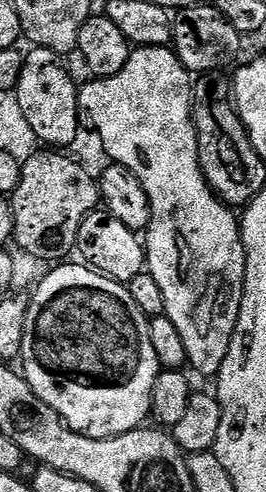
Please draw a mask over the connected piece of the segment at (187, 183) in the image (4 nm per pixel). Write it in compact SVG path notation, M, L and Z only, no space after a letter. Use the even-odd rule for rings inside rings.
M160 45L137 47L130 52L127 67L123 67L123 71L119 75L98 77L80 86L77 94L77 110L81 112L82 122L89 124L90 121L93 124L93 129L97 132L97 137L101 140L106 155L110 157L108 160L114 165L122 165L128 171L133 172L138 177L139 183L143 185L151 209L149 228L143 233L147 271L159 283L159 288L163 293L164 316L169 317L171 323L175 323L176 329L179 330L179 335L183 335L183 347L187 347L188 368L190 370L193 368L195 372L202 373L203 376L213 379L220 373L223 367L223 359L227 359L227 351L231 347L235 323L239 319L239 307L245 290L245 248L241 242L241 222L238 214L210 189L209 183L205 180L201 170L199 147L197 146L197 129L193 126L193 86L194 82L191 80L189 70L183 67L183 63L178 59L172 48Z

